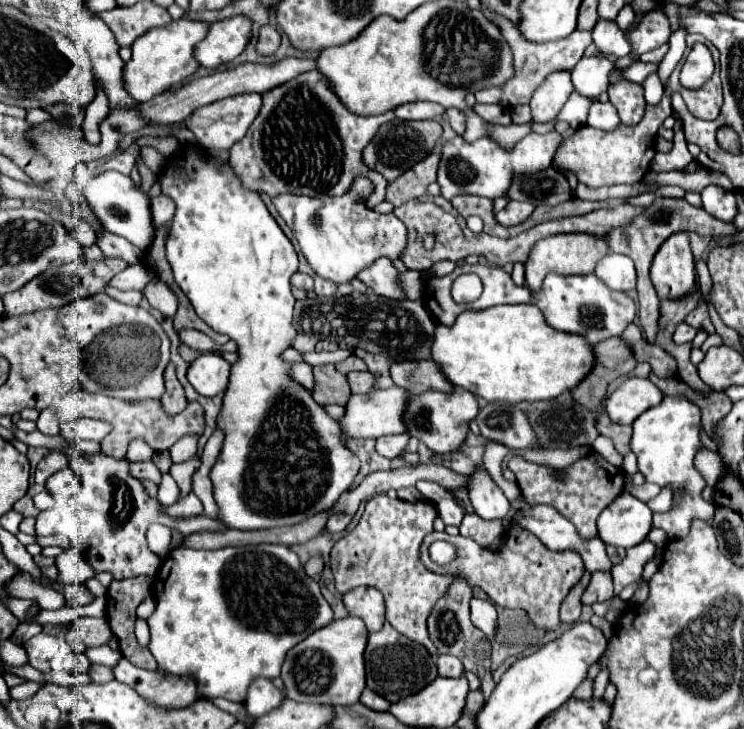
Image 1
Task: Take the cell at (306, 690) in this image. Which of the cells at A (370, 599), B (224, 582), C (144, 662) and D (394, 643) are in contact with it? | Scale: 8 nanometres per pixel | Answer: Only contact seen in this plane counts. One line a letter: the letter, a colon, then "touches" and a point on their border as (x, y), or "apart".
A: touches (361, 619)
B: touches (301, 641)
C: apart
D: touches (364, 659)

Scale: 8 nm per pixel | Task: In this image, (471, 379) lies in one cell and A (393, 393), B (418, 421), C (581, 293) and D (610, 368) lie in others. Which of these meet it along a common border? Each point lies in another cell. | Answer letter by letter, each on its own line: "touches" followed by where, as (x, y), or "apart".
A: apart
B: touches (466, 390)
C: touches (557, 329)
D: touches (588, 369)

